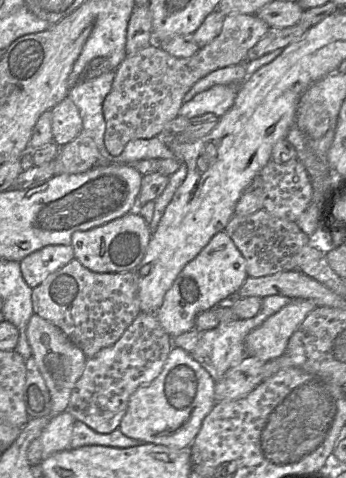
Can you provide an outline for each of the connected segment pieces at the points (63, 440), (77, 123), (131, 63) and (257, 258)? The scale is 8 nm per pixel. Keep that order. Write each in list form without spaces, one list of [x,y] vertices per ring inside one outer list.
[[[67,410],[50,420],[39,437],[42,443],[42,461],[57,452],[71,449],[75,421]]]
[[[67,96],[51,109],[53,141],[59,145],[73,141],[83,130],[79,110]]]
[[[230,14],[225,16],[220,34],[191,57],[172,56],[156,42],[126,56],[115,70],[112,89],[103,103],[108,152],[118,156],[131,140],[160,136],[165,125],[179,115],[185,94],[199,79],[219,68],[247,61],[248,51],[269,28],[256,14]]]
[[[265,209],[244,216],[234,214],[225,232],[245,258],[247,275],[255,278],[297,269],[297,256],[310,240],[296,222],[278,218]]]

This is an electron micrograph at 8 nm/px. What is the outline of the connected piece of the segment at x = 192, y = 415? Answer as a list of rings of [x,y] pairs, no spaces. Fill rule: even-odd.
[[[173,346],[161,373],[151,383],[139,387],[129,398],[119,430],[142,443],[182,449],[190,447],[215,401],[215,381],[191,355]]]

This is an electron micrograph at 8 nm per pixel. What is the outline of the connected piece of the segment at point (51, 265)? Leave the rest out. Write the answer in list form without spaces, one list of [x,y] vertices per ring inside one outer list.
[[[71,244],[49,245],[22,259],[20,268],[24,280],[34,289],[49,275],[67,265],[74,258]]]

